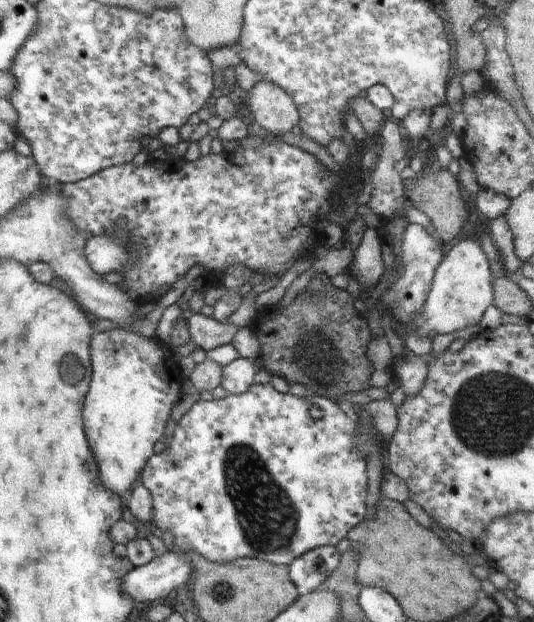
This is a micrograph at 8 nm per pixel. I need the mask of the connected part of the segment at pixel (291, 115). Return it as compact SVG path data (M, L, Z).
M261 80L250 91L250 109L257 123L279 138L299 123L295 101L275 83Z

